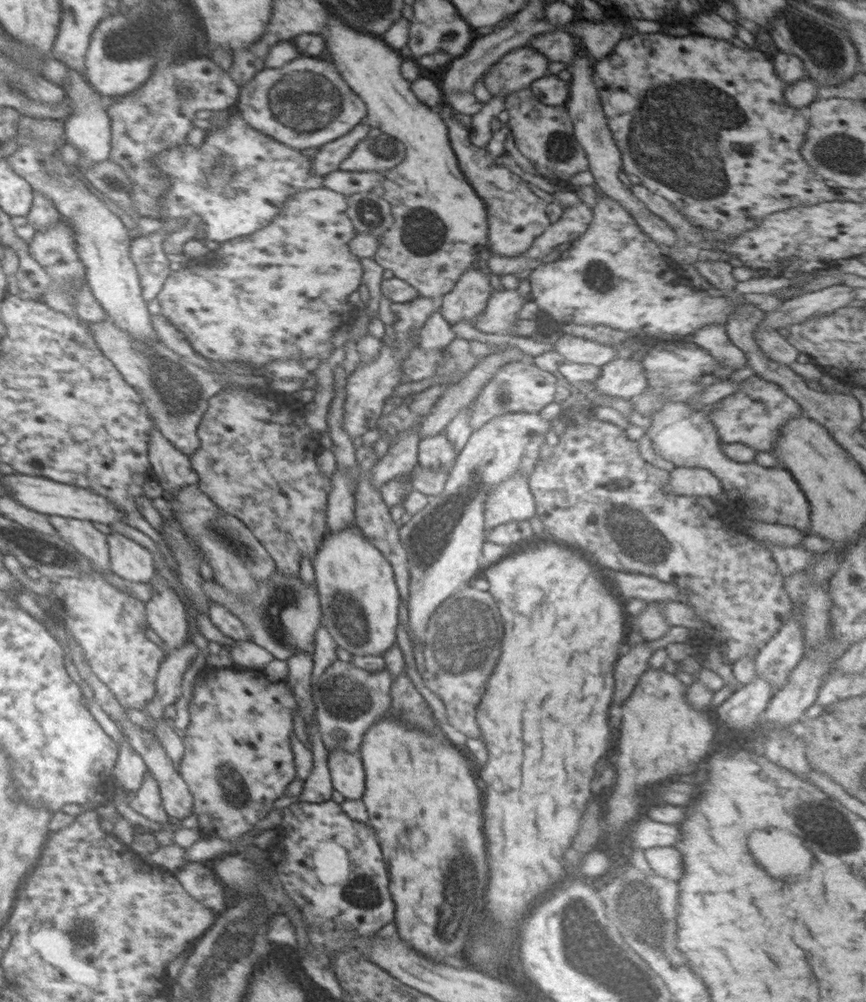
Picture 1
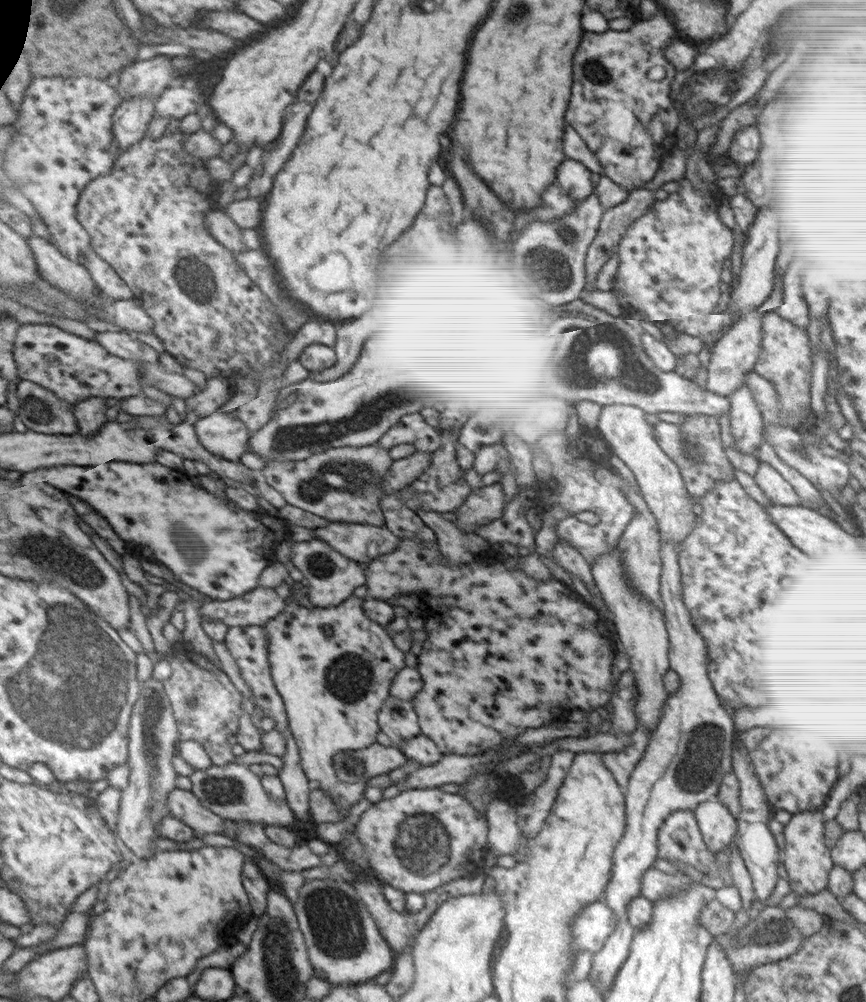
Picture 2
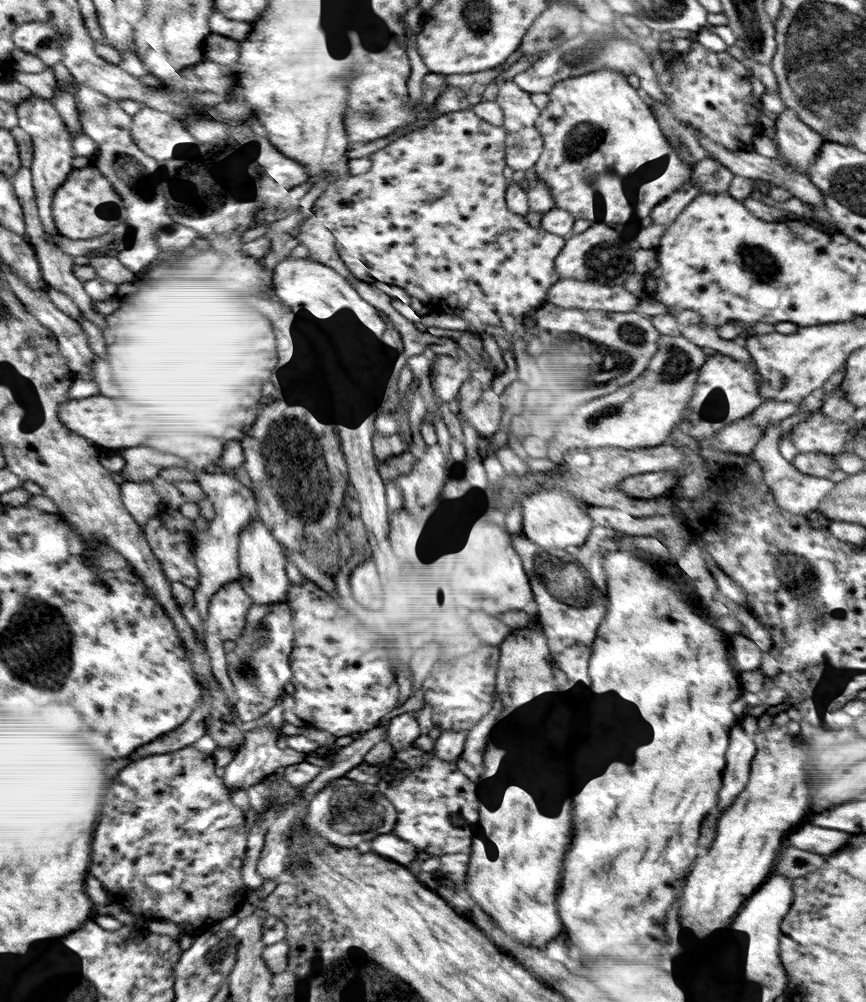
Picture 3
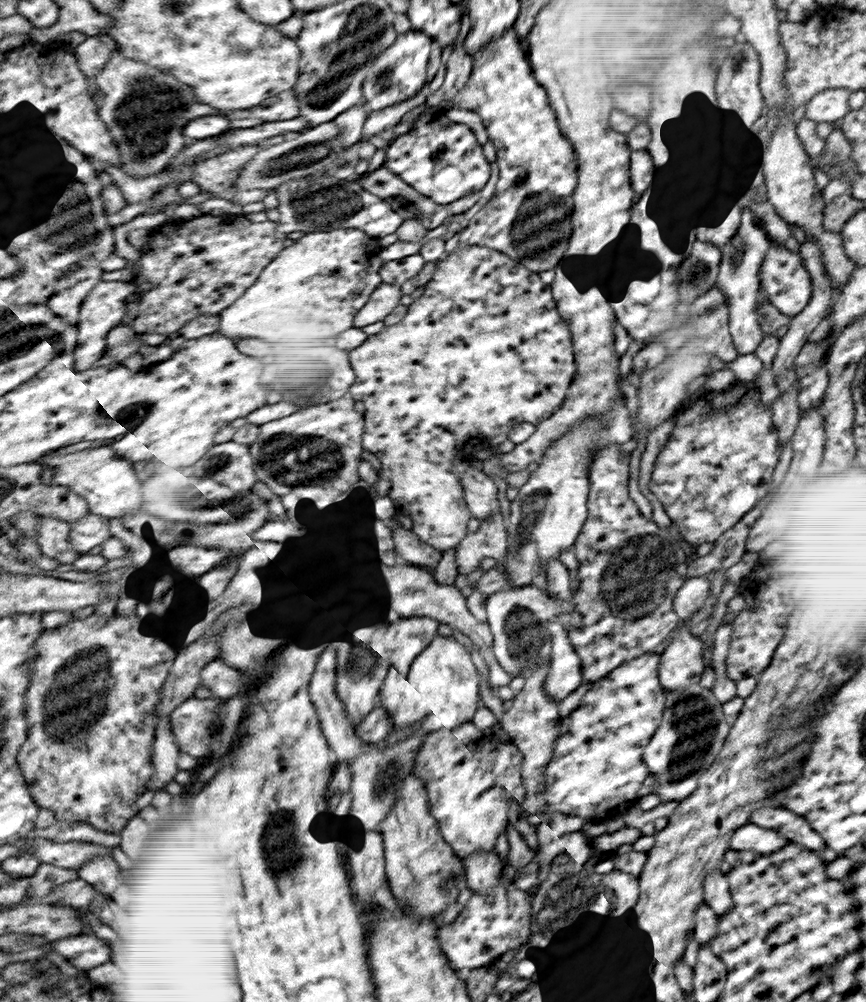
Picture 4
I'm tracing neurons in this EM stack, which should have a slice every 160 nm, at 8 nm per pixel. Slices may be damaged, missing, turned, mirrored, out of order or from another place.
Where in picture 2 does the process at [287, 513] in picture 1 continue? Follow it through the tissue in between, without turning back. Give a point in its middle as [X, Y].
[583, 479]

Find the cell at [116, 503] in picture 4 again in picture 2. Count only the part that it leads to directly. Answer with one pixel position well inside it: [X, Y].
[116, 443]

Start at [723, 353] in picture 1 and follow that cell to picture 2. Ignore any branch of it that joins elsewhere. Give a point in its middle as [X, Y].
[90, 413]

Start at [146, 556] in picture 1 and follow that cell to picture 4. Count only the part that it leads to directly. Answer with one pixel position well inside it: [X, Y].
[681, 667]

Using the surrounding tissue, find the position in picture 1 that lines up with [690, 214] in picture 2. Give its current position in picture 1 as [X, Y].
[234, 788]

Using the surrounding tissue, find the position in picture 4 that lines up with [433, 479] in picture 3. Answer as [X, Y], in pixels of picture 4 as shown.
[489, 584]

